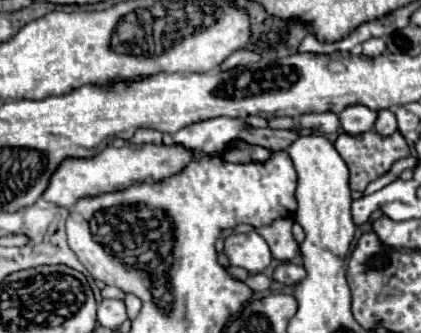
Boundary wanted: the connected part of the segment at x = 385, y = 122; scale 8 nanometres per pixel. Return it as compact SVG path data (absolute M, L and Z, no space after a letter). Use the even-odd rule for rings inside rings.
M388 109L378 111L378 119L376 119L376 125L374 125L374 131L382 133L382 137L390 137L396 129L398 129L398 125L396 125L394 113L388 111Z

